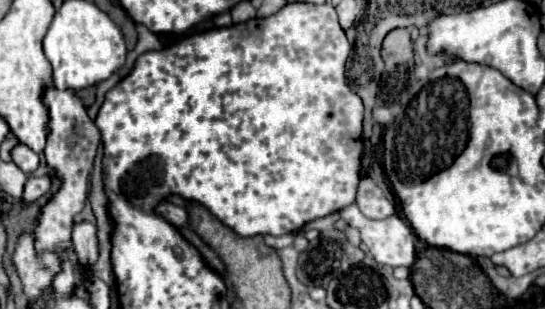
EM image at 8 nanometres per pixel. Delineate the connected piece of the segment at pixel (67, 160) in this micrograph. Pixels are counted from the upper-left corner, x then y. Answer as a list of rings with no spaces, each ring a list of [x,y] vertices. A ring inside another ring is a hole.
[[[46,87],[42,93],[42,103],[48,109],[48,137],[46,137],[46,165],[52,169],[52,175],[60,181],[60,189],[52,195],[52,199],[40,209],[34,227],[34,249],[36,253],[56,251],[64,253],[72,247],[72,227],[74,217],[84,209],[88,175],[94,165],[94,157],[100,145],[100,131],[88,117],[86,107],[80,97],[72,93],[72,89],[56,89]]]

